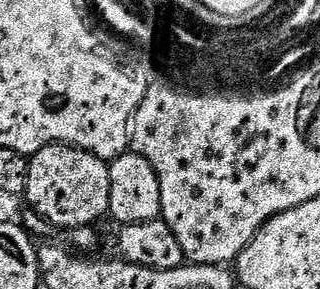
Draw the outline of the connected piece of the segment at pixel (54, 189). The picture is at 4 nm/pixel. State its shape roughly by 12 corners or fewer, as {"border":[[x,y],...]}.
{"border":[[74,145],[30,162],[25,201],[70,231],[110,214],[108,162]]}

